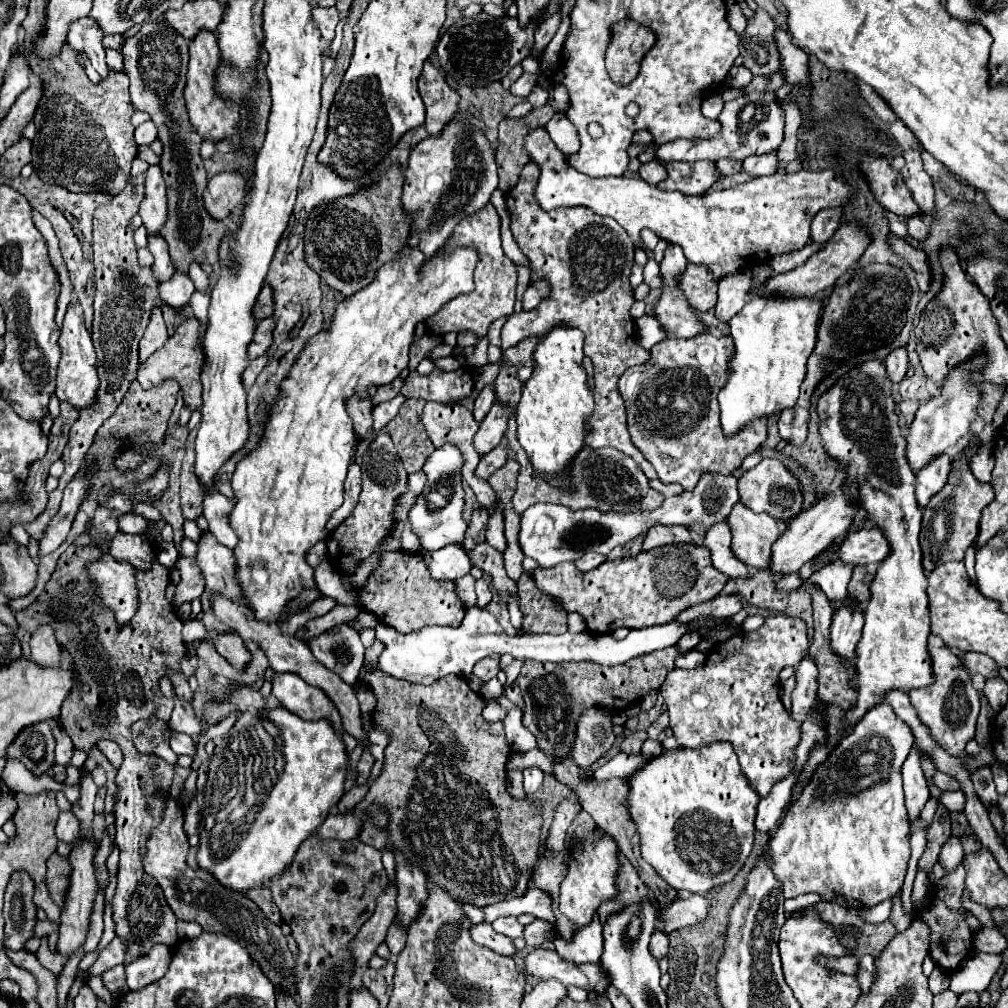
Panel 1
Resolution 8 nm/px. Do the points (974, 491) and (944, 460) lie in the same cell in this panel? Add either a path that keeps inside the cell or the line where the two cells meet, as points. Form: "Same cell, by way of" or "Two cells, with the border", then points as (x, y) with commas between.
Two cells, with the border (922, 510), (925, 510), (930, 500), (941, 489), (945, 488), (950, 470), (952, 470), (954, 457)

